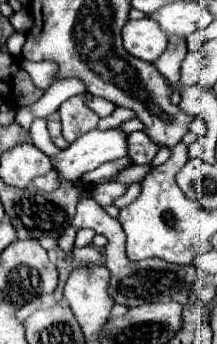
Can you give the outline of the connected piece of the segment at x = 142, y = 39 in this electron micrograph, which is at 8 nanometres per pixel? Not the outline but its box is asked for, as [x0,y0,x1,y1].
[122,17,168,63]

